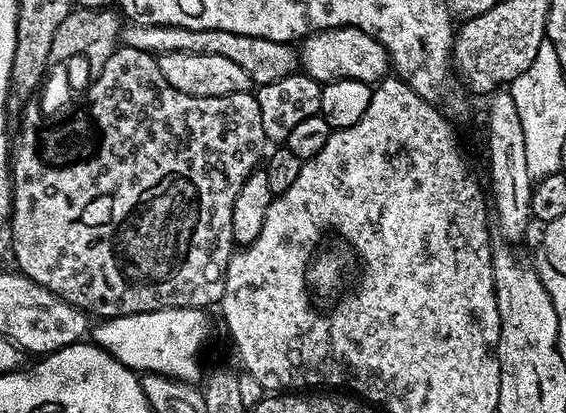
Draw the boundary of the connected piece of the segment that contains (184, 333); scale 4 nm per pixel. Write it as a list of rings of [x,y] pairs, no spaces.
[[[165,308],[155,312],[102,318],[95,323],[98,324],[95,328],[93,325],[92,340],[99,348],[115,356],[125,368],[139,374],[155,372],[170,376],[173,380],[198,382],[202,376],[198,355],[210,332],[210,320],[206,315],[200,308]]]

